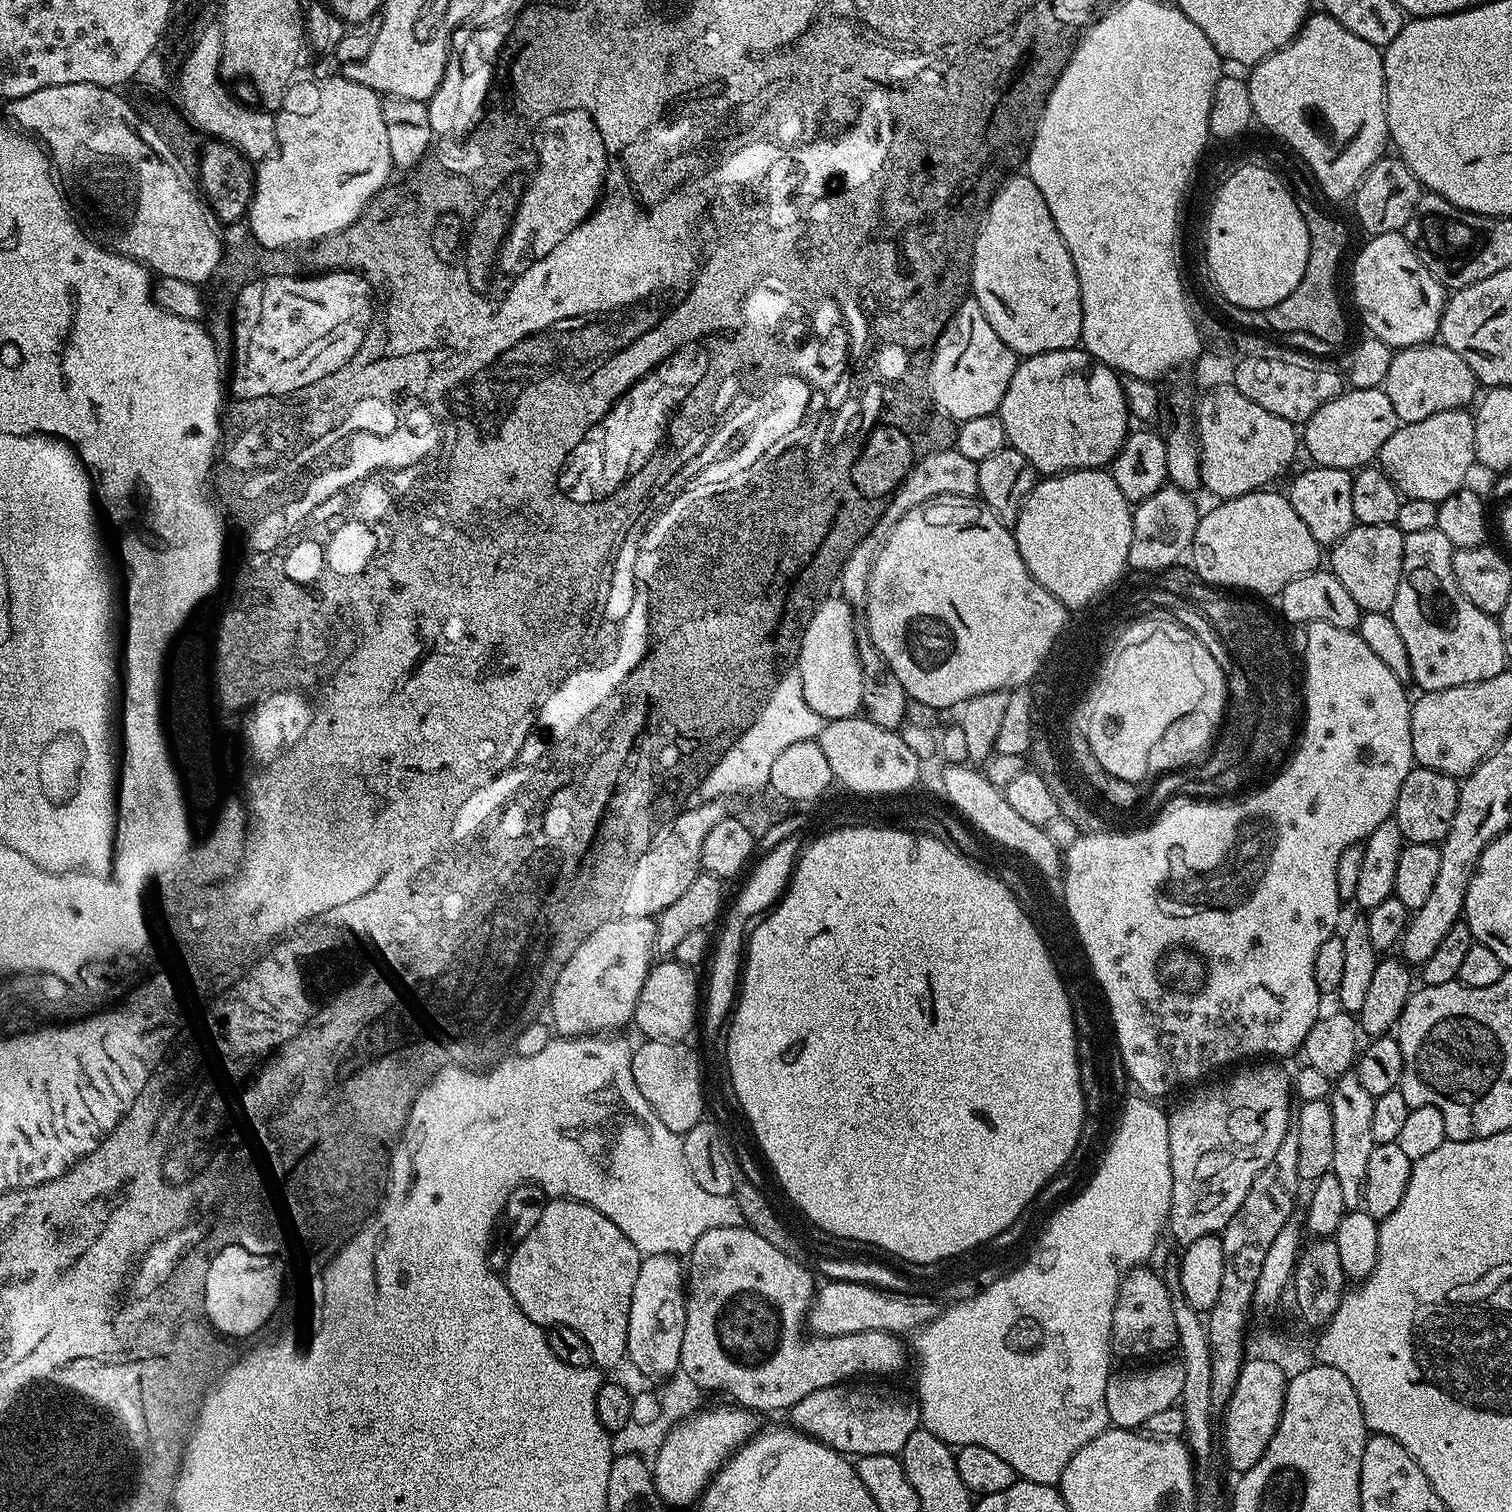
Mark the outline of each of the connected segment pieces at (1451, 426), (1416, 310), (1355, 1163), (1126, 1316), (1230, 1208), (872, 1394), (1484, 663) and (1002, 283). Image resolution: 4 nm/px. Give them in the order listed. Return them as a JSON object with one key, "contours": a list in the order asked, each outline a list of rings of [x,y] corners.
{"contours":[[[[1463,408],[1430,414],[1422,422],[1401,424],[1382,446],[1378,466],[1394,482],[1401,497],[1409,500],[1446,499],[1469,483],[1468,471],[1476,464],[1474,416]]],[[[1399,232],[1382,234],[1365,239],[1356,261],[1352,264],[1352,296],[1356,299],[1356,308],[1364,319],[1367,331],[1386,342],[1393,350],[1427,344],[1437,339],[1440,331],[1440,319],[1446,303],[1446,289],[1421,264],[1418,254],[1410,242]]],[[[1355,1071],[1339,1077],[1333,1083],[1330,1103],[1334,1114],[1334,1162],[1331,1176],[1338,1178],[1346,1209],[1356,1210],[1363,1205],[1366,1194],[1366,1169],[1370,1162],[1370,1150],[1374,1150],[1374,1133],[1370,1127],[1374,1118],[1376,1097],[1358,1082]]],[[[1148,1266],[1132,1268],[1120,1281],[1112,1319],[1112,1351],[1117,1357],[1133,1356],[1140,1362],[1143,1356],[1160,1358],[1168,1347],[1176,1344],[1172,1293],[1161,1273],[1151,1272]]],[[[1256,1062],[1253,1068],[1244,1068],[1233,1074],[1229,1080],[1220,1080],[1217,1084],[1201,1083],[1193,1087],[1185,1098],[1184,1104],[1171,1109],[1168,1118],[1168,1157],[1172,1171],[1172,1197],[1168,1211],[1167,1231],[1180,1246],[1202,1238],[1223,1232],[1226,1222],[1234,1218],[1246,1190],[1254,1183],[1254,1178],[1266,1170],[1266,1162],[1274,1158],[1282,1138],[1290,1123],[1288,1103],[1293,1103],[1294,1088],[1290,1076],[1279,1068],[1276,1062]]],[[[867,1383],[835,1384],[806,1394],[806,1398],[802,1398],[802,1402],[790,1410],[791,1427],[822,1441],[835,1452],[843,1452],[849,1458],[899,1454],[906,1446],[906,1438],[921,1427],[919,1403],[911,1395],[887,1392],[884,1388],[867,1388],[864,1384]]],[[[1436,527],[1409,532],[1404,538],[1402,578],[1398,582],[1398,595],[1394,598],[1390,615],[1394,626],[1398,626],[1398,634],[1402,634],[1403,645],[1406,646],[1411,683],[1416,683],[1421,693],[1450,690],[1494,678],[1494,674],[1505,672],[1509,663],[1502,642],[1499,619],[1478,610],[1478,606],[1474,606],[1474,602],[1470,602],[1470,598],[1462,594],[1452,569],[1453,551],[1450,538],[1446,538],[1446,534],[1442,534],[1442,530]]],[[[1015,180],[1011,183],[1010,187],[1005,188],[1004,192],[1000,193],[1000,199],[996,200],[995,207],[992,208],[992,216],[989,217],[989,223],[988,239],[984,244],[974,244],[972,247],[970,292],[974,297],[975,304],[982,306],[982,314],[986,314],[986,322],[990,322],[990,326],[994,326],[994,334],[998,334],[998,338],[1002,338],[1002,342],[1006,342],[1006,346],[1010,346],[1010,350],[1020,358],[1077,347],[1080,344],[1080,335],[1082,334],[1082,298],[1078,286],[1078,274],[1074,270],[1070,250],[1066,246],[1062,234],[1058,234],[1058,226],[1054,226],[1054,218],[1046,206],[1038,186],[1034,186],[1032,180]]]]}

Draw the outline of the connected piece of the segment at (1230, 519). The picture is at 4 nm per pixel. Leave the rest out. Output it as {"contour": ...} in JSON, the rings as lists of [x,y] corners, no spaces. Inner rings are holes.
{"contour":[[[1272,491],[1247,492],[1213,503],[1213,508],[1197,519],[1190,549],[1193,572],[1220,590],[1241,588],[1276,598],[1294,578],[1321,567],[1322,546],[1310,534],[1306,522],[1298,518],[1298,510],[1294,510],[1287,495]]]}

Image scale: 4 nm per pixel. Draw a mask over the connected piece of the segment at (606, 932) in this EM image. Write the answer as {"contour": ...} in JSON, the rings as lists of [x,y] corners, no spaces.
{"contour":[[[629,915],[625,920],[610,918],[602,926],[598,926],[598,930],[594,930],[594,934],[590,934],[584,939],[582,946],[571,949],[570,955],[558,968],[554,983],[550,988],[551,1027],[561,1037],[567,1038],[569,1036],[612,1034],[620,1030],[623,1024],[631,1025],[636,1015],[638,994],[642,994],[642,986],[654,963],[655,947],[655,919],[634,918]]]}

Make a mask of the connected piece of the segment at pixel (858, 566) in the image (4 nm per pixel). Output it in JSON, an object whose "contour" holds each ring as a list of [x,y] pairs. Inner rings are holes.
{"contour":[[[940,446],[937,454],[926,456],[917,461],[917,464],[908,472],[908,476],[900,487],[892,493],[890,499],[881,507],[876,524],[866,534],[866,538],[860,540],[860,545],[848,557],[842,573],[843,579],[863,581],[872,566],[872,558],[876,556],[888,532],[902,519],[907,512],[914,510],[914,506],[924,504],[935,496],[976,496],[978,493],[978,463],[966,458],[955,446]]]}

